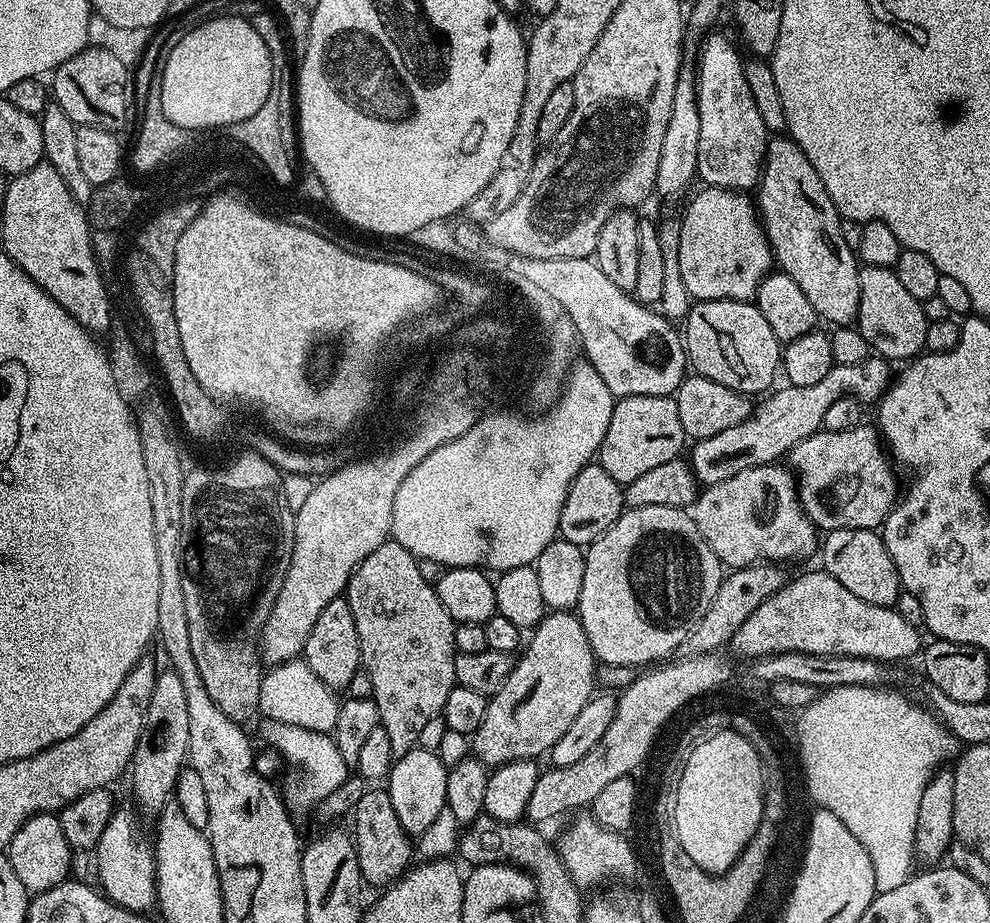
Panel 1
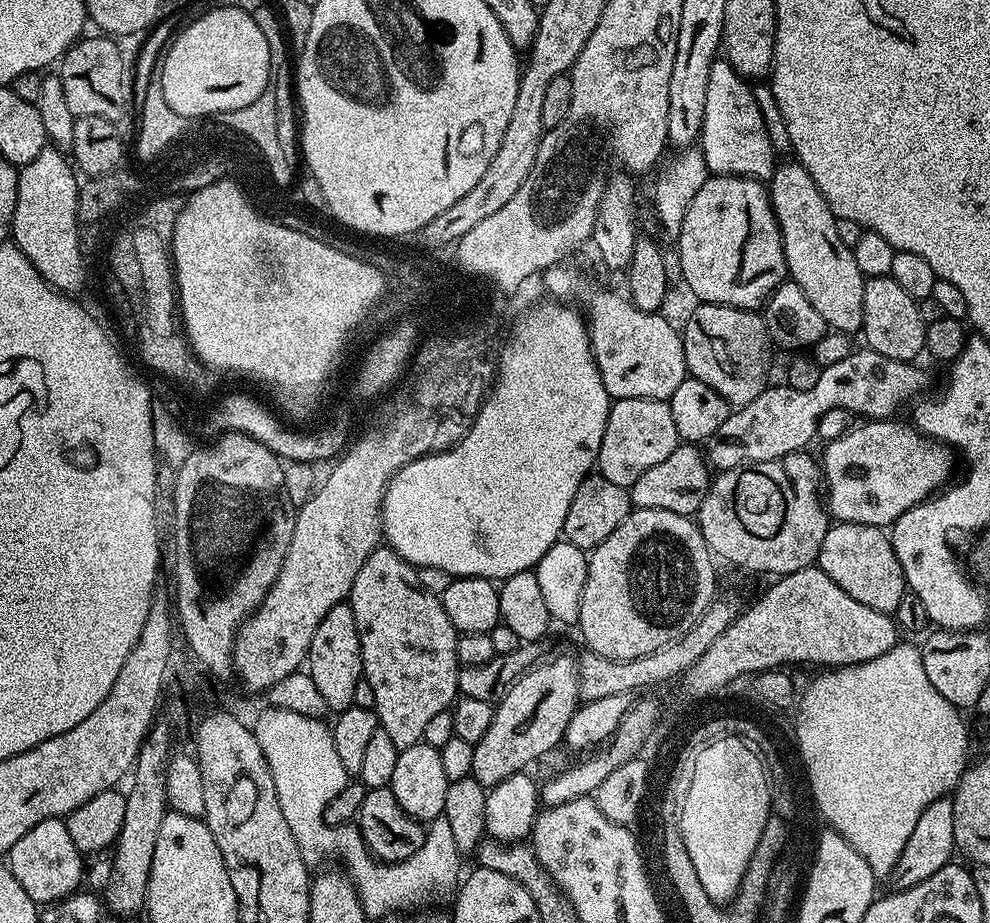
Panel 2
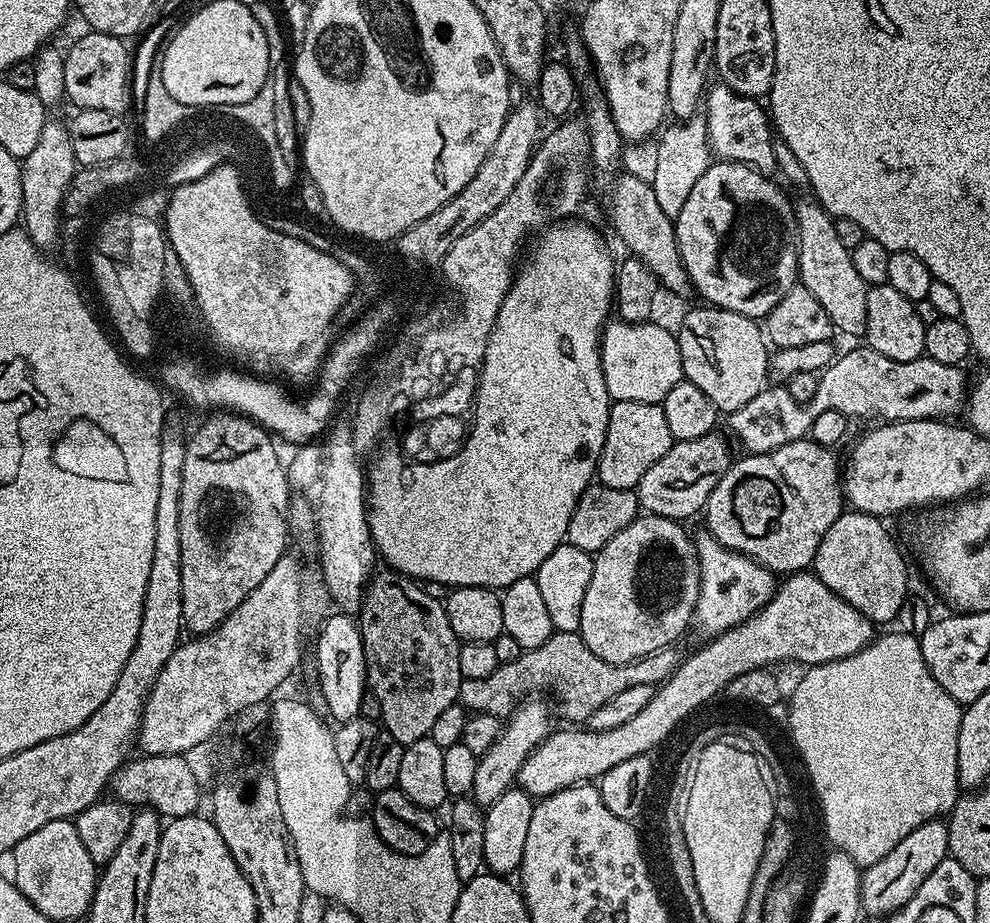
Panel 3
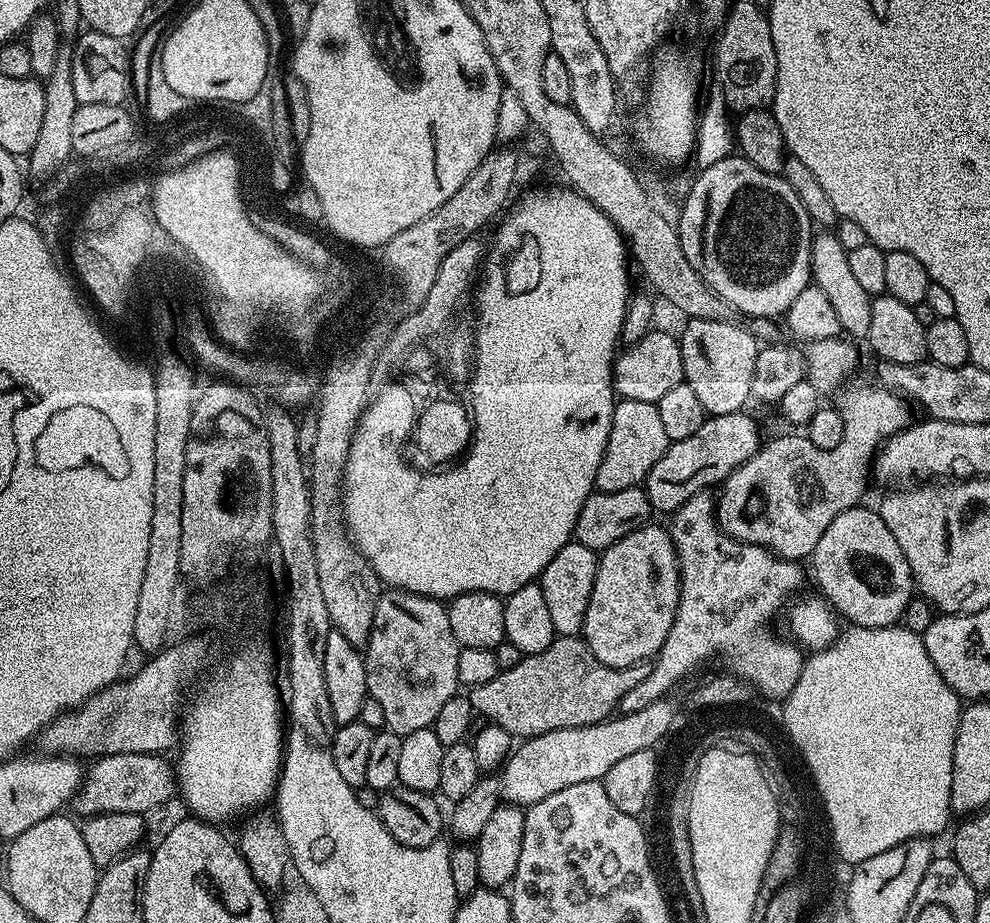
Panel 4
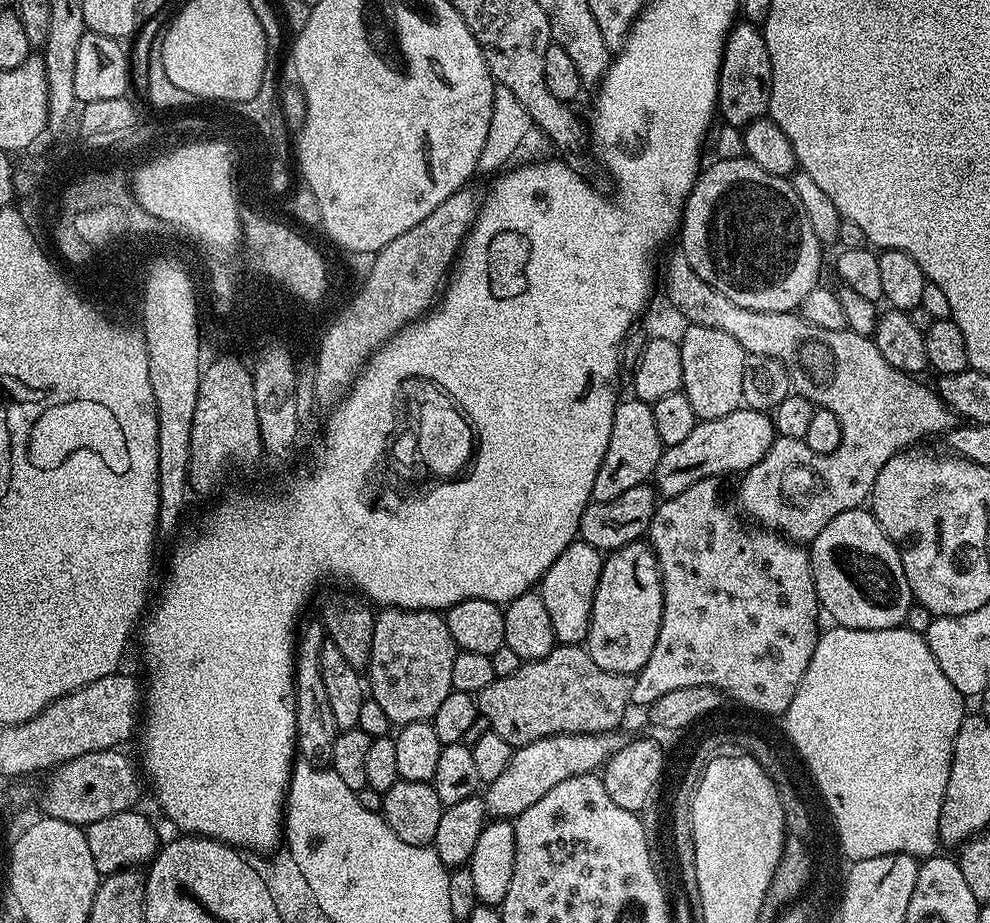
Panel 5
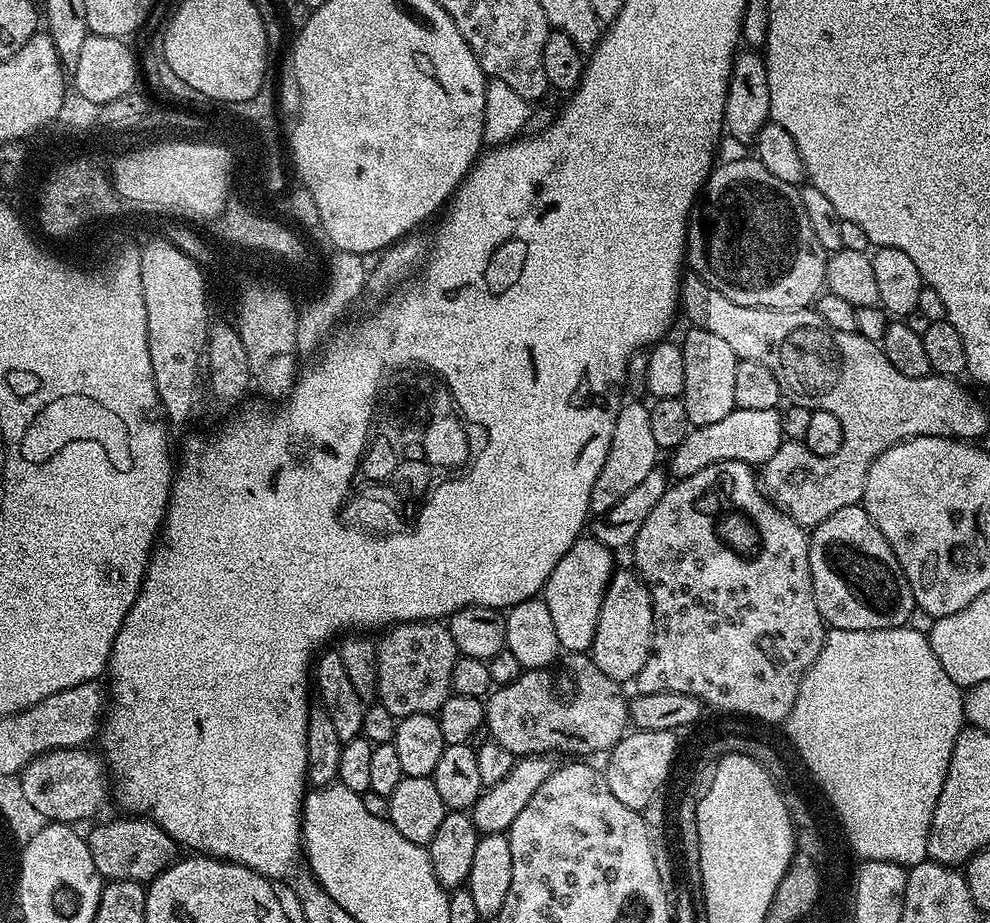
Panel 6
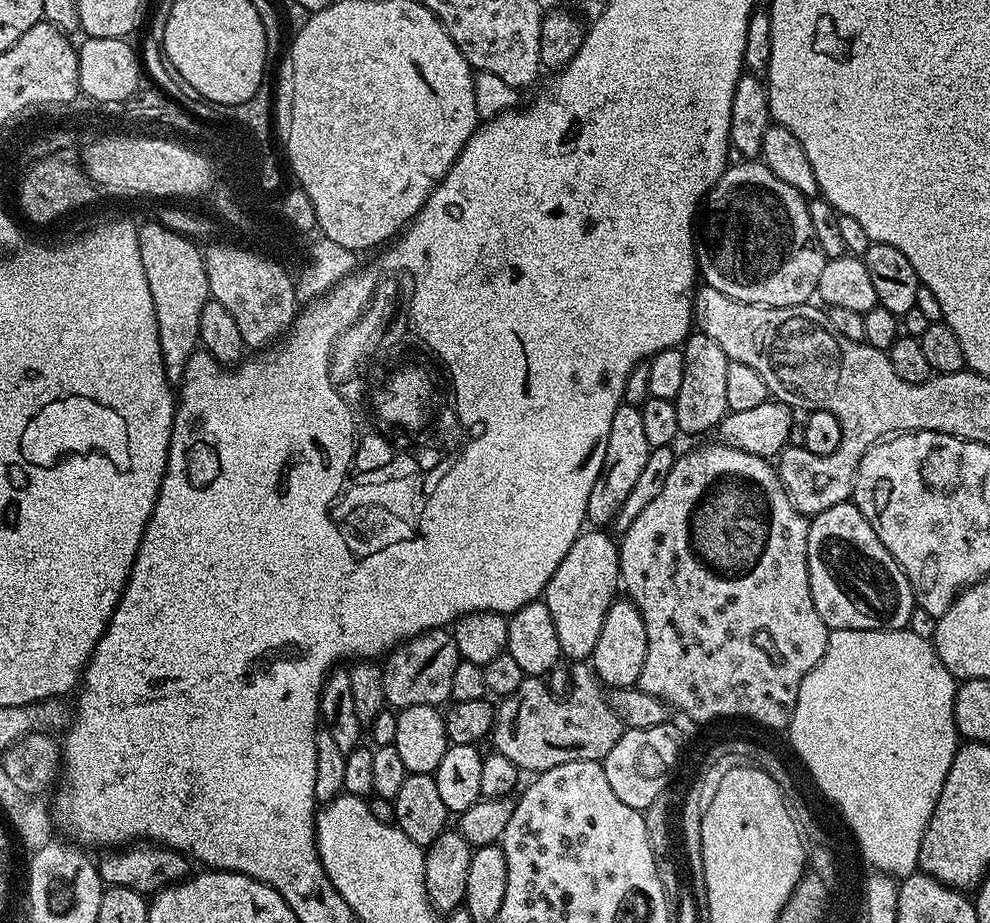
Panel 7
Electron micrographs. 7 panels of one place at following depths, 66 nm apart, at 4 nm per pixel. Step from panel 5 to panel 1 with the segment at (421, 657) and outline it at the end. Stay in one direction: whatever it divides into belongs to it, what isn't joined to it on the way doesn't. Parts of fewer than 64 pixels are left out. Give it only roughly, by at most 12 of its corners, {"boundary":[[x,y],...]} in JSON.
{"boundary":[[389,539],[346,589],[393,757],[457,685],[457,623]]}

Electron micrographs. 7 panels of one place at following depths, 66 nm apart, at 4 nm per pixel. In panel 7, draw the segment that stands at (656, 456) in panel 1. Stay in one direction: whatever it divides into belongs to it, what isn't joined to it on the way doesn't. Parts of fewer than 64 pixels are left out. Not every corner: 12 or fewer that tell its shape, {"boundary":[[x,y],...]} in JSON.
{"boundary":[[621,402],[604,469],[590,490],[589,525],[608,526],[646,467],[639,408]]}

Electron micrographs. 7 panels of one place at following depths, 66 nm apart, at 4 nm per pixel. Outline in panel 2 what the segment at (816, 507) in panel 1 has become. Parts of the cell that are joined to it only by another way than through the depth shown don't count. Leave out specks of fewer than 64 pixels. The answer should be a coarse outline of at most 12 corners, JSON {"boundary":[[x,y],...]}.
{"boundary":[[896,418],[823,445],[826,511],[888,530],[953,449]]}

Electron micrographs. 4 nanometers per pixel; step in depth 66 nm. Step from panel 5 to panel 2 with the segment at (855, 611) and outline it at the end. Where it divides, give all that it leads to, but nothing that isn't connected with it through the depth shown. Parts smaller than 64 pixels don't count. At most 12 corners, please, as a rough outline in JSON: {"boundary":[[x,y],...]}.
{"boundary":[[833,523],[818,567],[870,610],[906,591],[891,535]]}

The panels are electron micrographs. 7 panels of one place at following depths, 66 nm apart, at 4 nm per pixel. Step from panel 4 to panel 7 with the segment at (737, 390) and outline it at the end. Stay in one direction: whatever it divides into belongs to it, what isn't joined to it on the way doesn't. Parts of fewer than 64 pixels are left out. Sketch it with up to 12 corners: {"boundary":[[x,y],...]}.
{"boundary":[[706,333],[682,345],[686,370],[674,401],[681,433],[728,415],[728,355]]}

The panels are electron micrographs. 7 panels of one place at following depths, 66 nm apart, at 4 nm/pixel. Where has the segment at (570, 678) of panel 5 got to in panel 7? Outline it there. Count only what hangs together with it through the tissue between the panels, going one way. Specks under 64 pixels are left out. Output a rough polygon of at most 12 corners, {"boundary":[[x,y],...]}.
{"boundary":[[591,667],[526,678],[490,744],[521,773],[603,761],[626,730]]}

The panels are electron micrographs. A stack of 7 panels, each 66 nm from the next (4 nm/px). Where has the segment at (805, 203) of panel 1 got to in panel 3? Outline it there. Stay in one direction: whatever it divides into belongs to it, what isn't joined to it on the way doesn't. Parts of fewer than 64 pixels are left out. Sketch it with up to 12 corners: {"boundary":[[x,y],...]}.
{"boundary":[[819,202],[794,208],[799,283],[863,337],[870,286]]}

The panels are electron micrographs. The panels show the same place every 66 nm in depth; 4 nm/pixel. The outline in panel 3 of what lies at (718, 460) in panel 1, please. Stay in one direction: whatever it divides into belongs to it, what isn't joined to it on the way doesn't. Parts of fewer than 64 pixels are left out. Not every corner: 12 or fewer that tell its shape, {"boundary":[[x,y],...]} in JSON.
{"boundary":[[841,351],[810,402],[766,386],[727,413],[748,454],[803,440],[825,410],[948,420],[970,376],[919,356]]}

